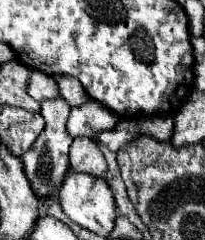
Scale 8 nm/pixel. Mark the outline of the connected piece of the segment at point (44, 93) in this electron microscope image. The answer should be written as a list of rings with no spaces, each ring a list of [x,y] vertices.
[[[38,70],[30,72],[30,80],[28,80],[28,86],[26,86],[26,92],[28,92],[34,100],[38,100],[38,102],[42,102],[42,100],[46,100],[46,98],[58,98],[58,96],[60,96],[58,90],[56,90],[54,78],[48,76],[48,74],[42,74],[42,72],[38,72]]]

